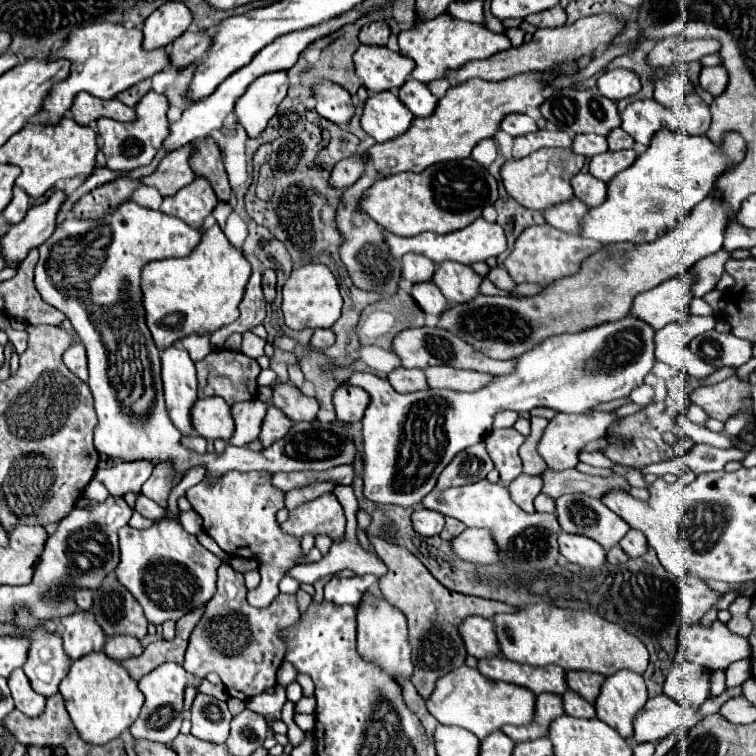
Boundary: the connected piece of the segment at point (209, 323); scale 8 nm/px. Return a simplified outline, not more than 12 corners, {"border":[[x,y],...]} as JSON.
{"border":[[217,223],[143,269],[155,345],[235,321],[251,263]]}

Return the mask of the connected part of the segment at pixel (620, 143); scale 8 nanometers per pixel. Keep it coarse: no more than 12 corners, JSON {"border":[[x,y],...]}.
{"border":[[621,129],[607,135],[609,151],[633,149],[635,141]]}

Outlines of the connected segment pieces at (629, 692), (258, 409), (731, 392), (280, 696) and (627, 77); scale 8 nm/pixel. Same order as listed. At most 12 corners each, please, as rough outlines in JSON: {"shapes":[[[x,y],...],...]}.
{"shapes":[[[641,675],[607,677],[597,719],[621,737],[633,737],[633,721],[647,703]],[[259,399],[231,407],[231,445],[257,439],[269,405]],[[734,375],[699,387],[691,401],[727,421],[743,409],[743,383]],[[285,687],[262,693],[246,702],[261,715],[281,717]],[[613,69],[599,77],[601,95],[621,101],[641,89],[629,69]]]}

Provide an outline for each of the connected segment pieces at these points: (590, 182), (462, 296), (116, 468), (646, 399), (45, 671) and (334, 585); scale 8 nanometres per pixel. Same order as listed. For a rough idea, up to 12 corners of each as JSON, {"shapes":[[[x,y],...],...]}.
{"shapes":[[[591,173],[571,179],[575,197],[589,207],[607,199],[607,183]],[[445,261],[433,283],[453,303],[479,293],[481,275],[469,265]],[[151,461],[115,463],[95,479],[111,495],[139,491],[151,477]],[[639,385],[631,393],[631,403],[647,407],[653,403],[655,391]],[[25,609],[15,625],[29,629],[33,645],[23,665],[33,689],[57,693],[71,661],[61,637],[39,629]],[[375,575],[337,579],[325,585],[325,601],[357,605],[375,587]]]}

